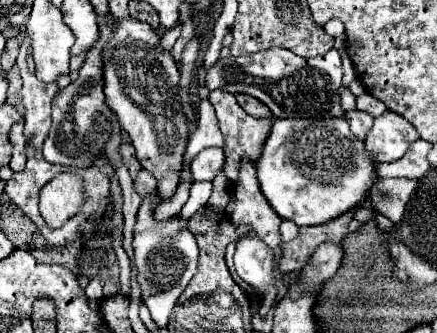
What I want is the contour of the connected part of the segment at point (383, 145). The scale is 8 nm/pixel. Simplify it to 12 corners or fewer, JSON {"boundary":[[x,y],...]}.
{"boundary":[[393,111],[375,117],[365,145],[377,163],[401,159],[419,133]]}

